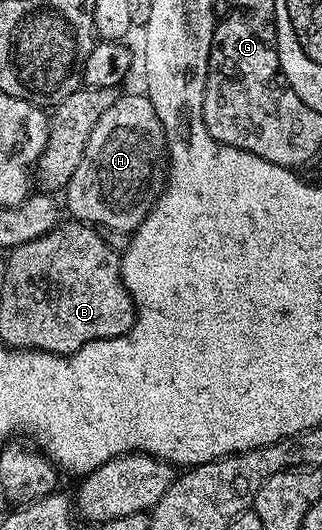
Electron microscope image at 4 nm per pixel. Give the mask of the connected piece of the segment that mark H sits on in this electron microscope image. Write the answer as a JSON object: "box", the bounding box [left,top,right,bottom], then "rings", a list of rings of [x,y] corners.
{"box":[64,93,167,233],"rings":[[[144,93],[119,94],[118,100],[104,112],[100,121],[96,121],[96,129],[92,129],[92,137],[88,137],[88,145],[84,145],[84,157],[80,157],[80,165],[76,165],[76,173],[72,173],[64,192],[65,210],[67,207],[77,222],[98,229],[107,227],[110,231],[132,233],[142,224],[144,217],[148,217],[161,195],[167,163],[166,138],[152,101]]]}

